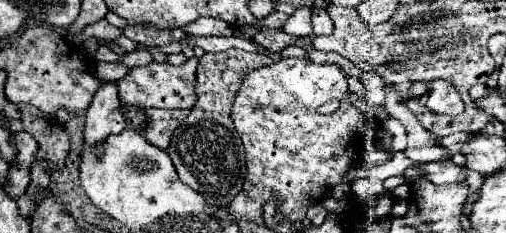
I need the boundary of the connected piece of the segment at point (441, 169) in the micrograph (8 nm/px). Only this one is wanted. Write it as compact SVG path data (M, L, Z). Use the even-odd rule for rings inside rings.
M425 162L415 166L423 178L435 182L435 184L449 184L449 182L463 182L465 174L459 166L449 162Z

